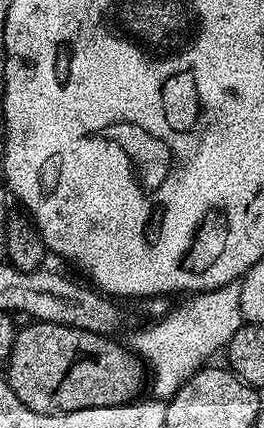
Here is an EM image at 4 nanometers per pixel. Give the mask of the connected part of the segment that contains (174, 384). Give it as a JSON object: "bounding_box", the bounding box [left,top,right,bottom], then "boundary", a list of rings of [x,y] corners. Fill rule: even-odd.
{"bounding_box":[130,282,244,400],"boundary":[[[231,282],[218,289],[199,291],[190,300],[175,306],[157,319],[153,326],[132,334],[130,349],[150,375],[150,394],[157,400],[167,400],[190,380],[216,353],[227,347],[229,340],[244,325],[240,308],[241,283]]]}

